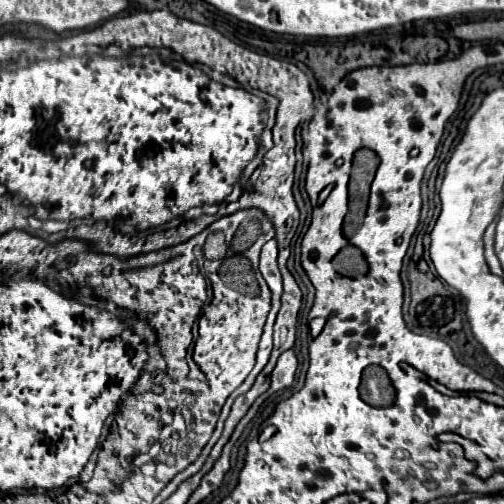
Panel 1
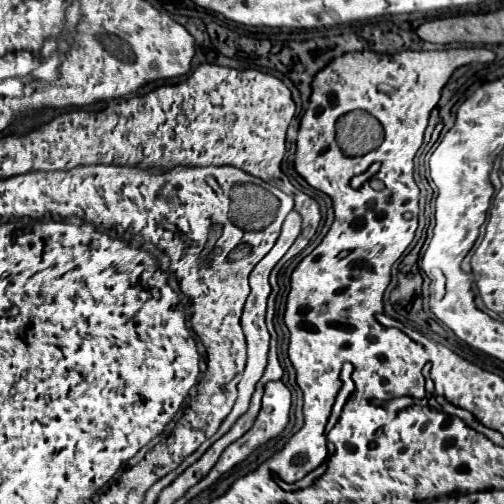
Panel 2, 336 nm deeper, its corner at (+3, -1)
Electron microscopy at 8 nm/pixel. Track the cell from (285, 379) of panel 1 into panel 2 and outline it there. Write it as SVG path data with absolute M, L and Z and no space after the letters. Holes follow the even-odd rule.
M281 380L267 382L267 384L265 384L265 396L263 396L263 408L261 408L255 424L251 426L251 430L245 432L245 436L241 436L241 438L235 440L233 444L229 444L229 448L225 448L225 452L221 454L221 458L217 460L217 464L211 468L211 472L209 472L199 484L195 484L183 498L179 498L179 500L191 500L191 498L195 498L199 492L203 492L205 488L209 488L223 472L227 472L229 468L233 468L237 462L245 460L259 444L267 442L267 440L273 438L273 436L277 436L277 434L287 426L287 422L289 422L289 410L291 410L291 390L289 390Z

